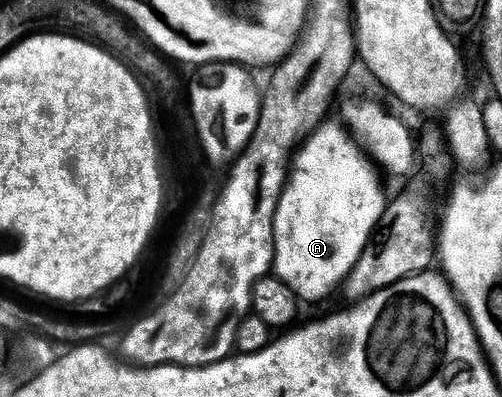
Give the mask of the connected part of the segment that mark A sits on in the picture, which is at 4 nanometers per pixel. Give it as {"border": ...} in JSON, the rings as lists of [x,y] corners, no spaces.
{"border":[[[325,121],[299,147],[274,220],[275,277],[281,278],[305,303],[320,302],[344,286],[348,274],[358,264],[363,250],[377,232],[386,207],[380,178],[372,167],[373,159],[365,153],[361,143],[351,133],[348,135],[338,123],[332,121]]]}

